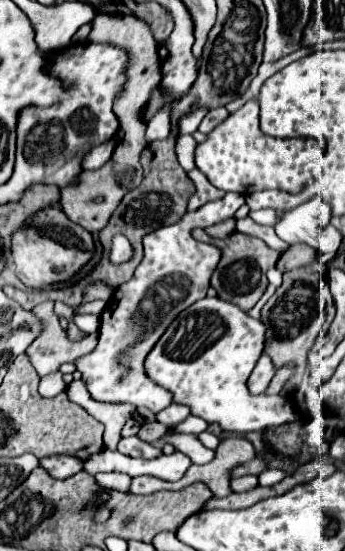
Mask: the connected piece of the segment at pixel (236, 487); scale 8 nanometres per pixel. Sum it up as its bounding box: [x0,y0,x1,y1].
[230,476,258,492]

